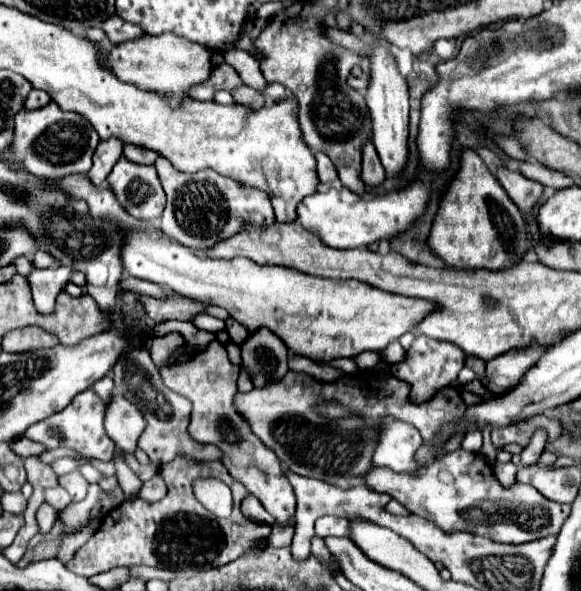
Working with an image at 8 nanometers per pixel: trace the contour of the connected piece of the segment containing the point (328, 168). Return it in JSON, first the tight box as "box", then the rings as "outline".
{"box":[315,153,337,183],"outline":[[[315,153],[315,159],[317,159],[319,181],[321,183],[333,183],[333,181],[337,181],[337,171],[335,171],[333,163],[327,159],[327,155],[325,153]]]}

